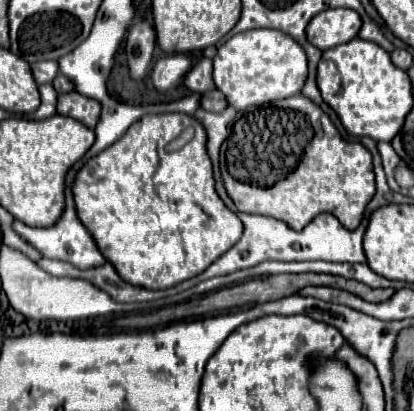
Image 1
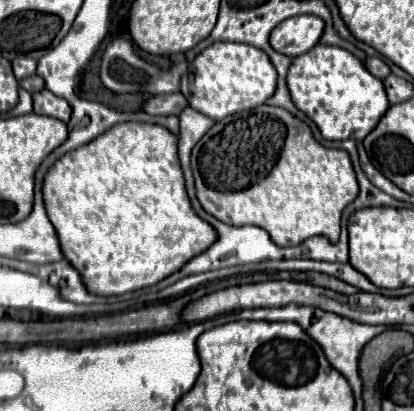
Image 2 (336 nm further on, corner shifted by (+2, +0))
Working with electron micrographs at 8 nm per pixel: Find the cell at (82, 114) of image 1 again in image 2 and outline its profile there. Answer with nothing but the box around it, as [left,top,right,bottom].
[32,89,72,123]

